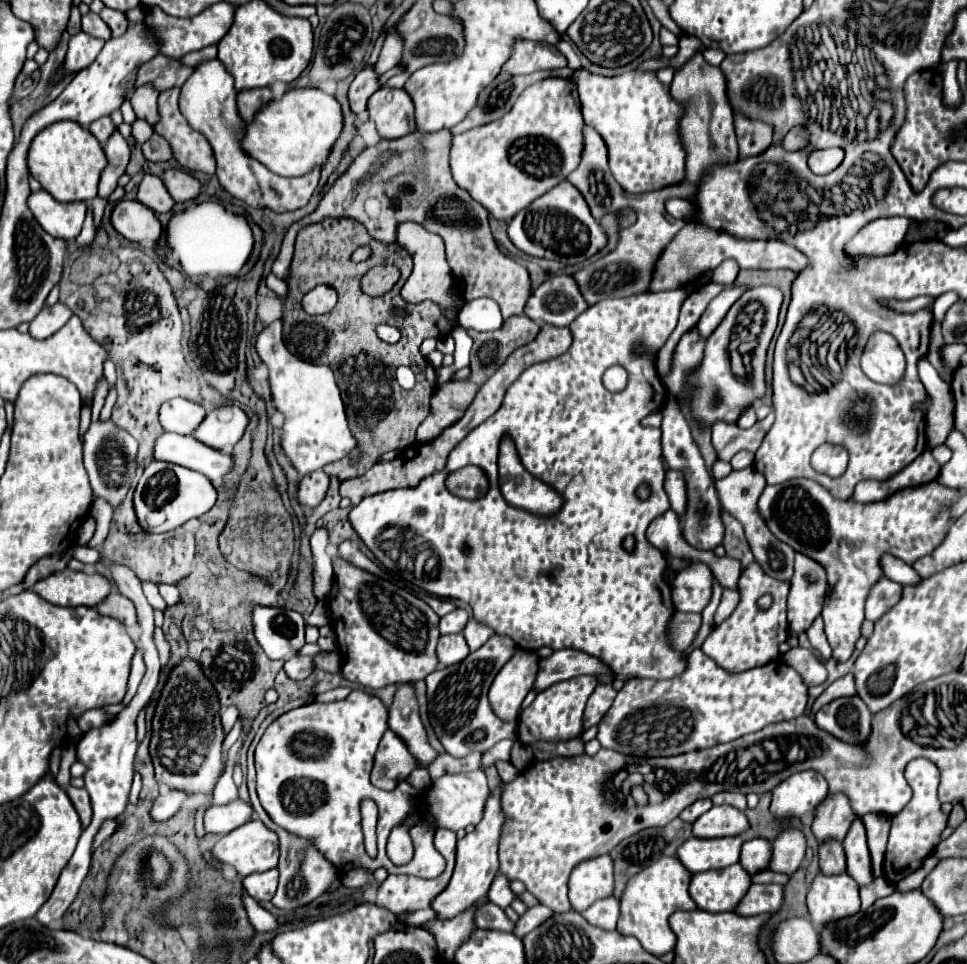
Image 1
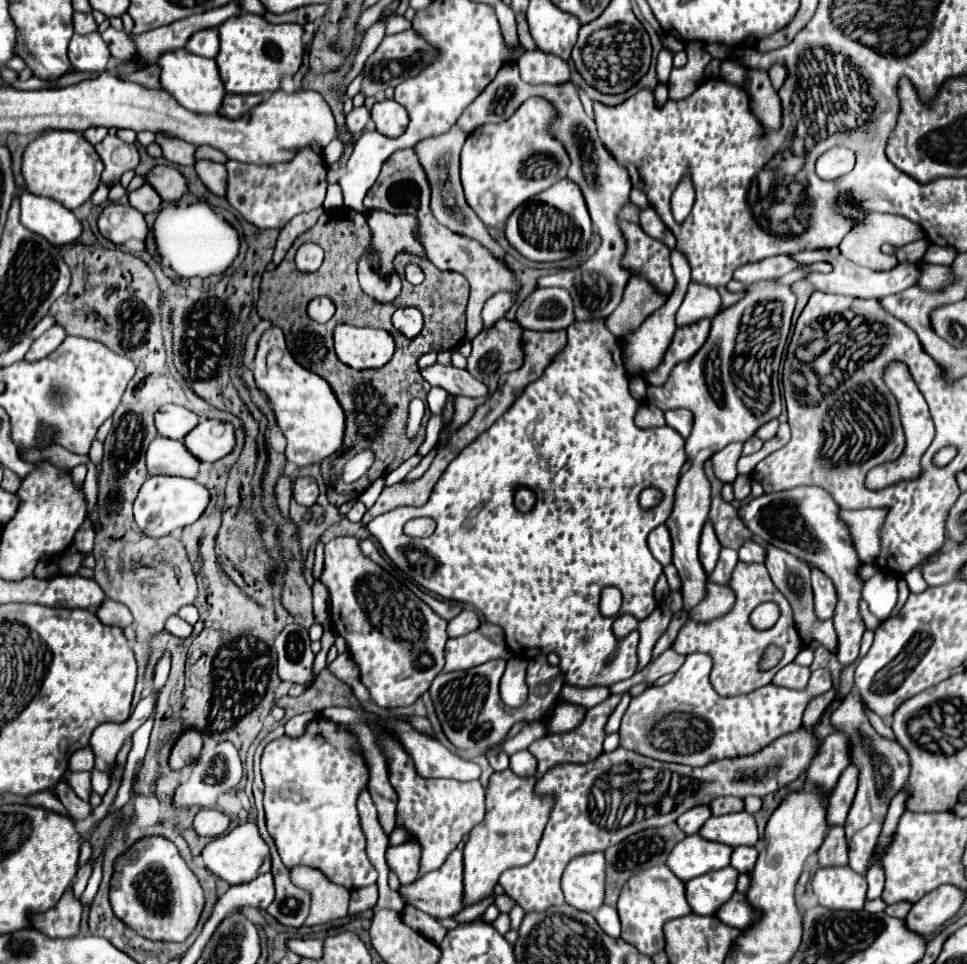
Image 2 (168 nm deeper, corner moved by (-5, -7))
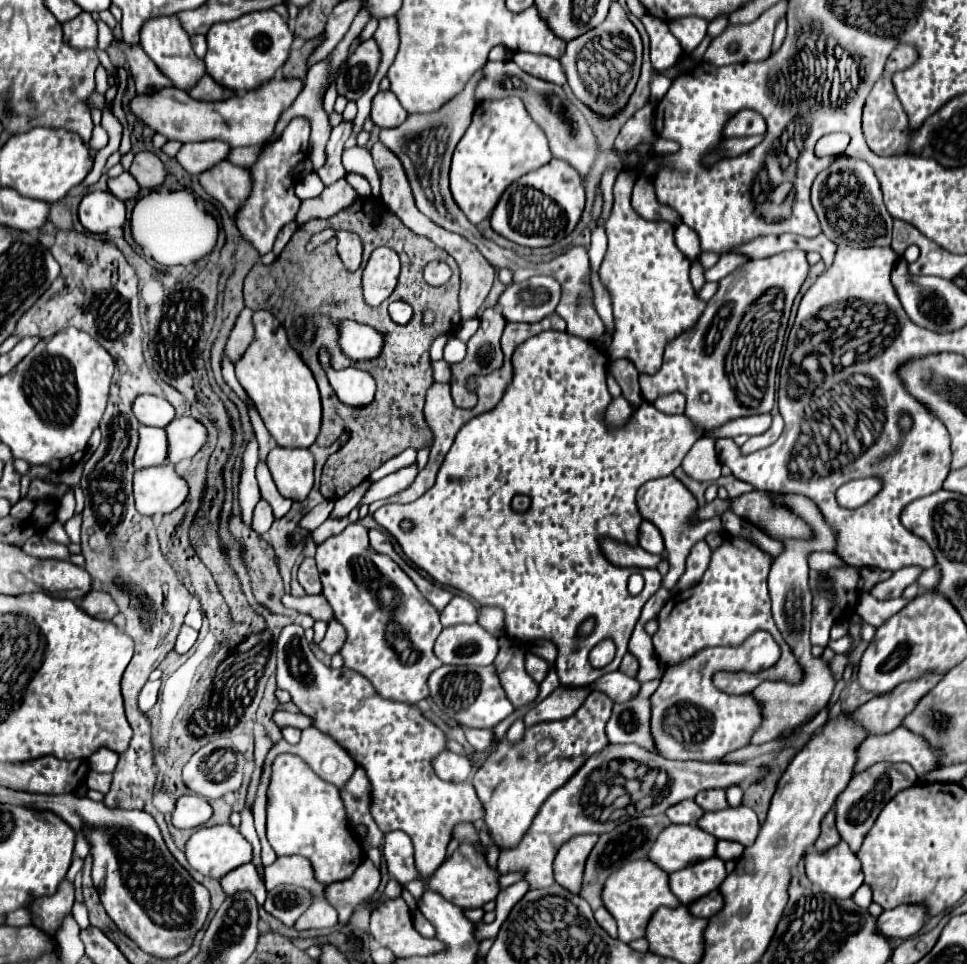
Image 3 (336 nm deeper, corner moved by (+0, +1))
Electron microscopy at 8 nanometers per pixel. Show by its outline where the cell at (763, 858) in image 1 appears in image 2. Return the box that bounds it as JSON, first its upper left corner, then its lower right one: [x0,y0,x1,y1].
[730,846,758,872]

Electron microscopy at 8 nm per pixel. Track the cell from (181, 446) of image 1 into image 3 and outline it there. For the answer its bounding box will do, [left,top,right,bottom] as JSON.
[135,426,169,468]

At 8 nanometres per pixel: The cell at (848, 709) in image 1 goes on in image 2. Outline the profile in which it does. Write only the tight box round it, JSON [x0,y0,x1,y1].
[830,690,910,874]

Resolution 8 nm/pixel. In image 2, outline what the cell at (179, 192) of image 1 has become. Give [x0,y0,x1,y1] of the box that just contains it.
[146,166,188,202]

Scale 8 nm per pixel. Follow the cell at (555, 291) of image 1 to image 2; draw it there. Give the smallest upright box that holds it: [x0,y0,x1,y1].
[516,288,574,330]

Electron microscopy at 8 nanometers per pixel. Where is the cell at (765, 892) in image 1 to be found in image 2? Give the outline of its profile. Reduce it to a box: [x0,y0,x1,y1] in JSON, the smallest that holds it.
[714,892,756,930]

